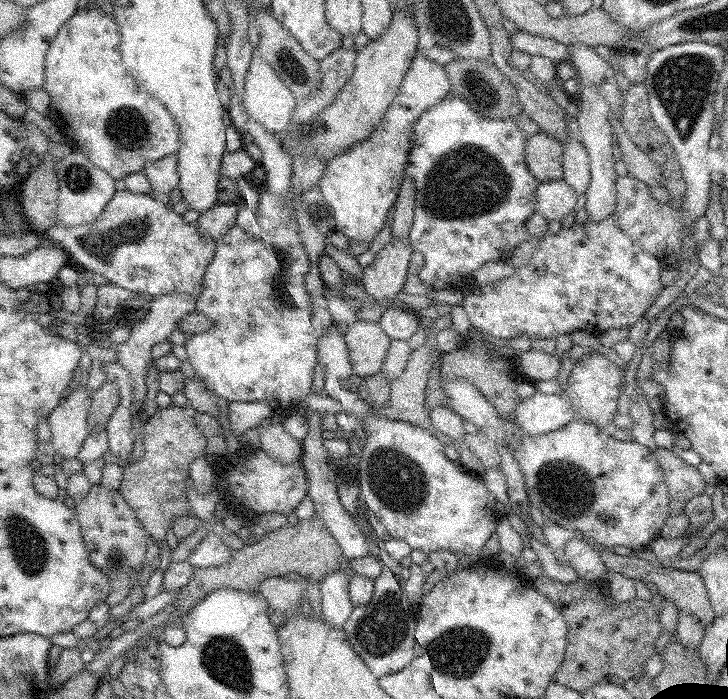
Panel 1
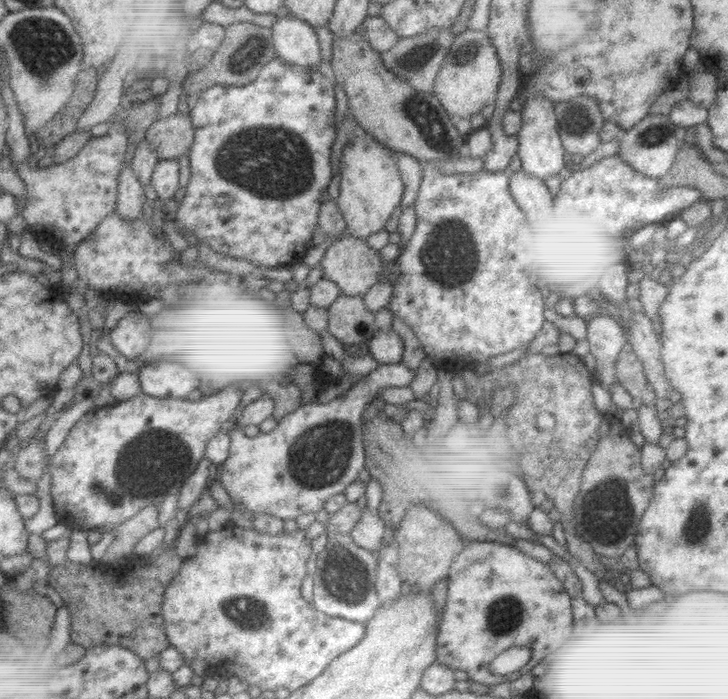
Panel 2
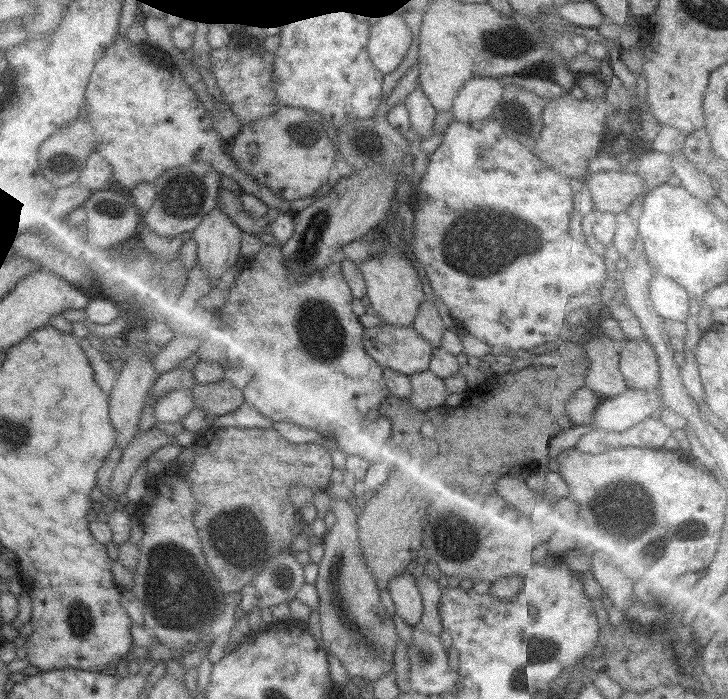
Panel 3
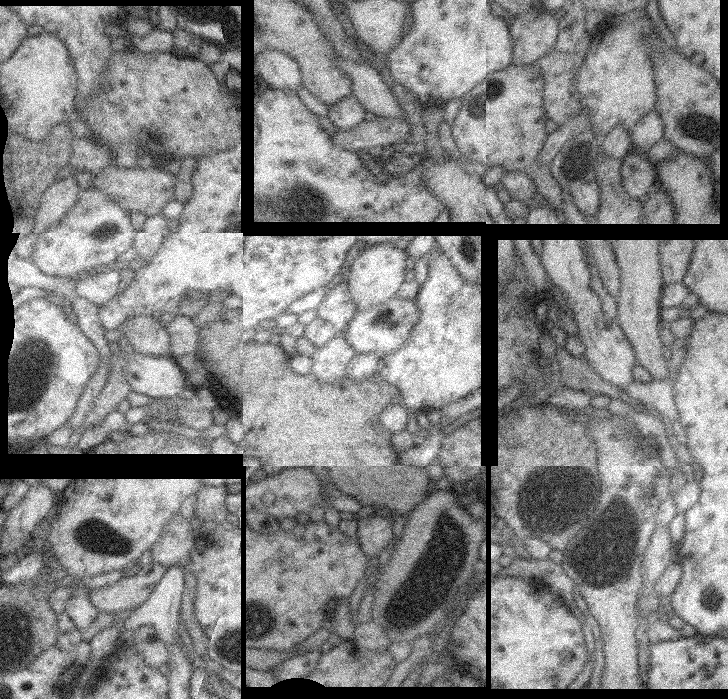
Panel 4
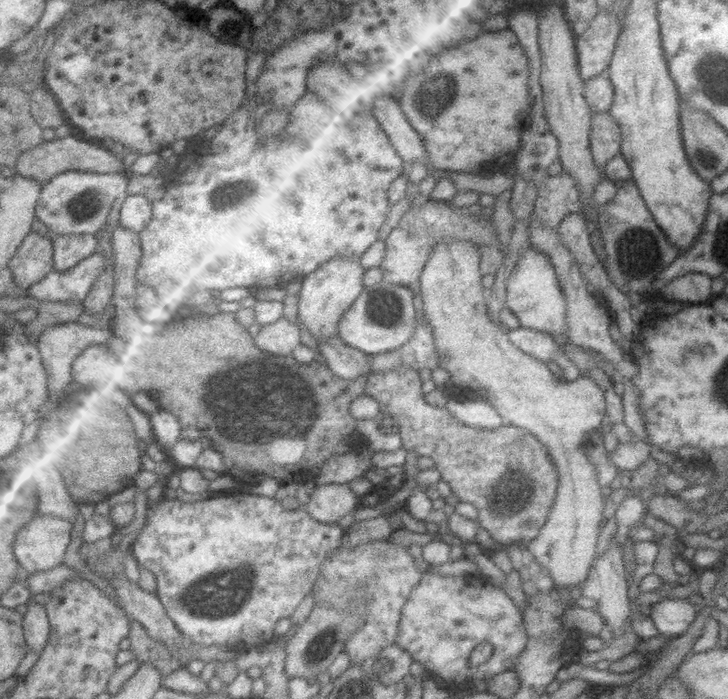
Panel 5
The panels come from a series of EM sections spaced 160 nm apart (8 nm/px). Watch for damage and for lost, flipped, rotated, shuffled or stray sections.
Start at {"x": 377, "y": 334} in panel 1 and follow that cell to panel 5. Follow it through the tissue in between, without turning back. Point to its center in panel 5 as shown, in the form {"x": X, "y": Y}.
{"x": 282, "y": 337}

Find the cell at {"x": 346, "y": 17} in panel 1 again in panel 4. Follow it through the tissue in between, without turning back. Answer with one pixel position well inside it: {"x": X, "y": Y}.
{"x": 378, "y": 18}

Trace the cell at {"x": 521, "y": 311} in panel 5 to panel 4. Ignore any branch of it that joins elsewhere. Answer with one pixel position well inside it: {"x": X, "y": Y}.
{"x": 609, "y": 352}

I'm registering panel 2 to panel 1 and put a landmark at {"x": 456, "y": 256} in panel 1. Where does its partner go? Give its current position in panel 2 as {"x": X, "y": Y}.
{"x": 270, "y": 230}

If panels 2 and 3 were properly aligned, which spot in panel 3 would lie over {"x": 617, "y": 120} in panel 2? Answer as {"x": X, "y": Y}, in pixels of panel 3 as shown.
{"x": 144, "y": 195}

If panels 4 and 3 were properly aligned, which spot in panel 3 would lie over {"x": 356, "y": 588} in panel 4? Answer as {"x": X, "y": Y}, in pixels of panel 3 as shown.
{"x": 426, "y": 636}

